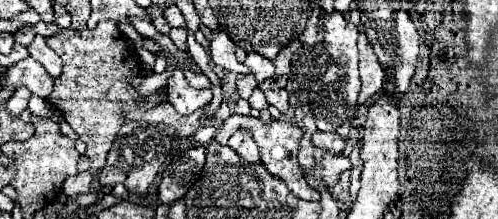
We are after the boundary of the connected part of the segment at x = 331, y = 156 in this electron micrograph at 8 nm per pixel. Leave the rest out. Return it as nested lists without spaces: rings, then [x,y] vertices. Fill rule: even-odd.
[[[315,147],[313,155],[315,155],[317,169],[321,169],[321,179],[327,183],[327,187],[335,185],[341,171],[351,169],[351,161],[343,153],[331,153],[331,151]]]

